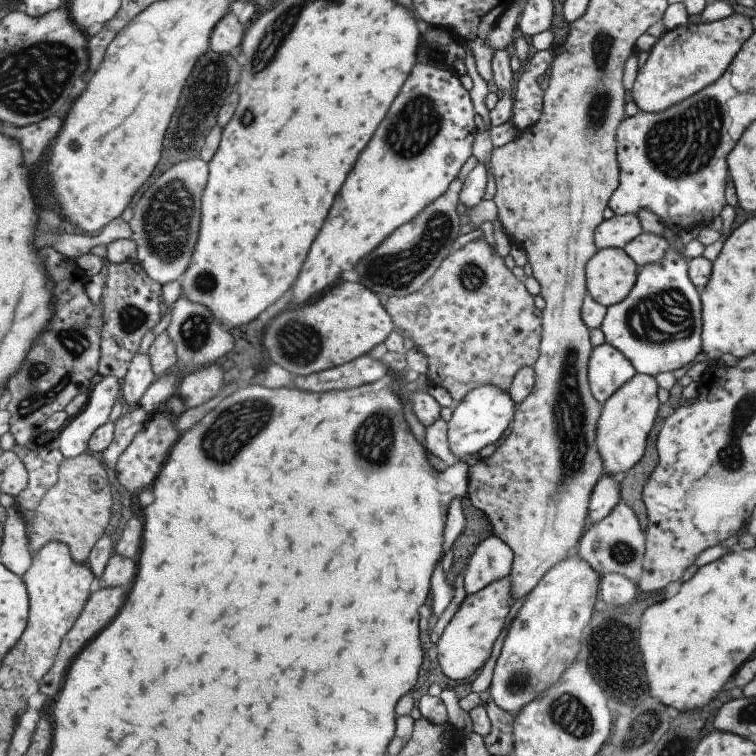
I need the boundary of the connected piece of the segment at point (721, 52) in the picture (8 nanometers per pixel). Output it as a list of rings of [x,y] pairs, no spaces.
[[[737,13],[715,22],[687,22],[664,31],[648,50],[643,67],[636,72],[630,90],[635,106],[639,111],[658,113],[709,86],[725,72],[739,47],[753,31],[750,19]]]

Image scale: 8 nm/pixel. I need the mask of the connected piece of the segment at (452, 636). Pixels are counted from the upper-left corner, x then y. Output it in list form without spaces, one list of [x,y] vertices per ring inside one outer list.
[[[509,577],[495,581],[479,592],[467,595],[437,644],[437,661],[449,679],[467,680],[485,666],[497,638],[503,632],[513,602],[515,602],[513,582]]]

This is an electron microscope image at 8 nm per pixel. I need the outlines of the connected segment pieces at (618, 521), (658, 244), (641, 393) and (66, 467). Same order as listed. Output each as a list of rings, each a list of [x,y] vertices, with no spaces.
[[[620,500],[607,516],[587,528],[579,539],[576,554],[600,575],[617,573],[634,583],[638,582],[642,573],[644,531],[639,526],[635,513]]]
[[[642,231],[622,249],[637,268],[659,262],[670,246],[661,235]]]
[[[635,373],[601,405],[597,420],[597,449],[602,467],[609,475],[619,478],[643,456],[647,435],[657,416],[656,392],[655,377]]]
[[[91,451],[76,457],[64,457],[57,484],[42,498],[34,522],[27,524],[32,550],[37,552],[51,541],[63,541],[70,546],[76,561],[87,564],[95,545],[107,532],[113,514],[113,488],[108,468],[103,463]]]

